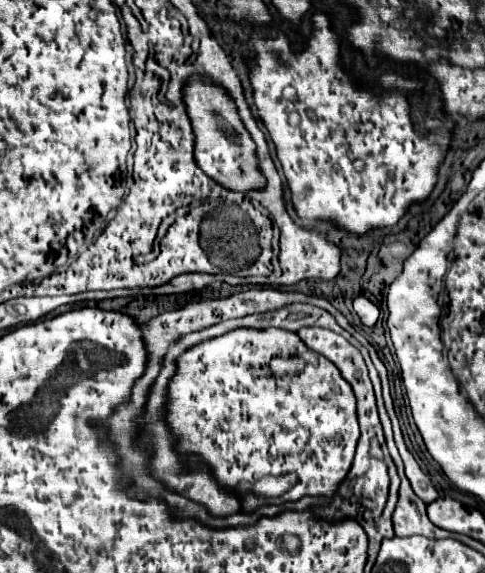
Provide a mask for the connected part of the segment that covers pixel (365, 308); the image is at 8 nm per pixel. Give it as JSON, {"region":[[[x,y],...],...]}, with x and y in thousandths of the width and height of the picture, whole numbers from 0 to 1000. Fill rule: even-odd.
{"region":[[[734,518],[734,522],[730,522],[730,543],[738,546],[742,560],[746,560],[755,571],[771,571],[771,564],[779,560],[779,550],[784,550],[779,536],[775,536],[767,525],[759,525],[755,518]]]}

